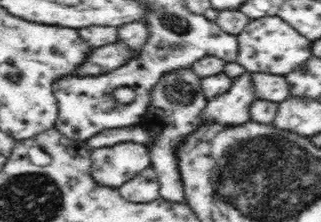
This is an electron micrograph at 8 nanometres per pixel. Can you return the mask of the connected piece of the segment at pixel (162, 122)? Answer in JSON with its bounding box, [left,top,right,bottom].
[139,67,207,203]

